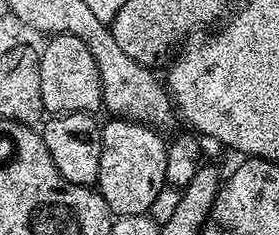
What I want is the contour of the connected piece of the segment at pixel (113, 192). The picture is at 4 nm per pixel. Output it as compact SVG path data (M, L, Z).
M112 118L110 122L104 122L101 127L103 148L97 190L107 202L112 216L146 216L157 193L165 190L168 144L154 127L146 127L143 123L130 123L128 119Z

